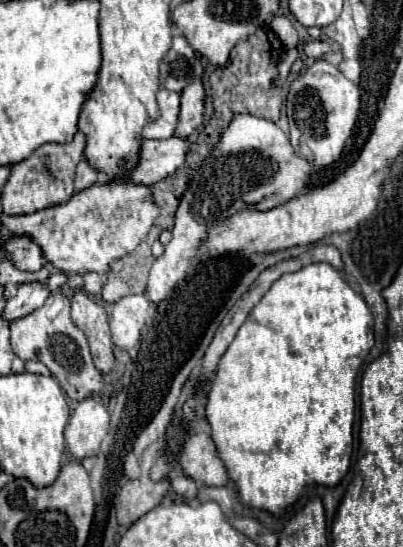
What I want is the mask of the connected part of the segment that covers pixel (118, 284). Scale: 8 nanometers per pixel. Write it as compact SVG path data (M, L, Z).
M145 244L131 252L129 256L117 260L107 272L103 300L117 302L121 296L127 296L131 292L143 292L153 260L155 258L151 256L151 250L145 250Z

